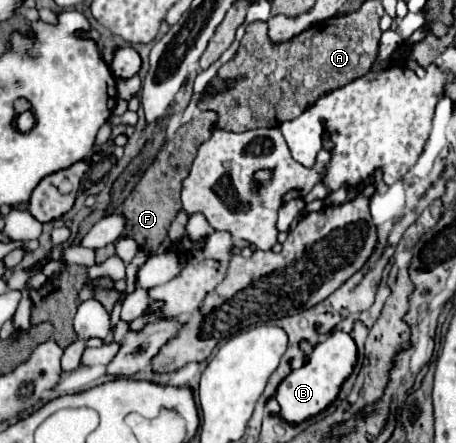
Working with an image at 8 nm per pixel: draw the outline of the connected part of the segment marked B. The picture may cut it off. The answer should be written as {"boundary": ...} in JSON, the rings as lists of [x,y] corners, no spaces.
{"boundary":[[[342,331],[330,333],[330,337],[326,341],[318,343],[314,347],[314,351],[306,359],[306,363],[300,369],[292,371],[278,385],[276,401],[280,403],[280,417],[290,425],[298,425],[298,423],[318,415],[320,411],[324,411],[338,397],[342,383],[350,377],[350,373],[356,365],[356,357],[358,355],[356,355],[354,339],[348,333],[342,333]]]}

